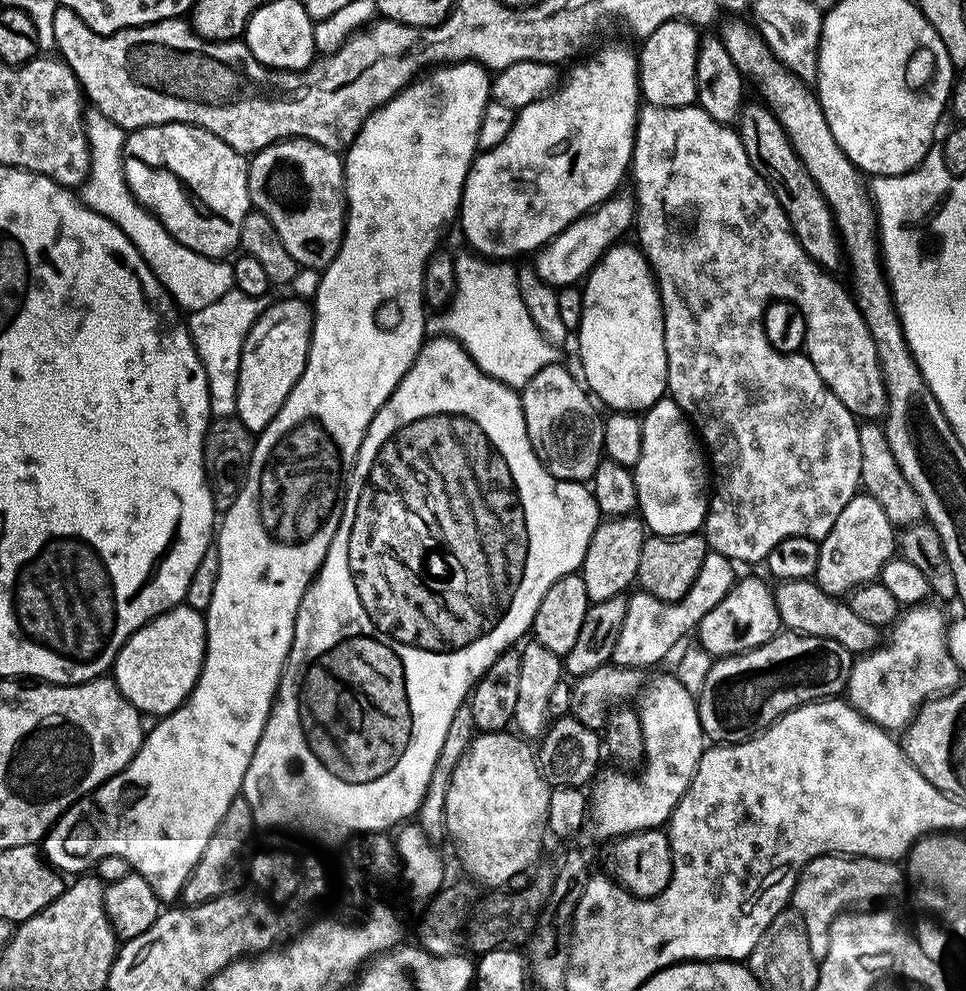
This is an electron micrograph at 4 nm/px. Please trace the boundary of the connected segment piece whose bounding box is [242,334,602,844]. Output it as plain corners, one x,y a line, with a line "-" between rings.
440,334
425,339
410,370
406,370
394,394
390,394
378,414
374,414
362,438
356,464
348,476
338,530
330,542
324,565
298,606
294,642
284,663
284,673
280,675
280,689
276,691
272,713
244,775
242,794
250,802
257,829
289,828
304,840
336,844
365,832
388,832
411,821
422,806
442,742
446,742
446,730
458,706
469,699
472,689
484,677
484,671
503,652
509,651
515,640
523,641
523,636
529,635
546,590
550,590
558,578
571,576
579,569
601,519
596,499
583,483
554,478
536,457
522,414
520,392
487,376
452,337

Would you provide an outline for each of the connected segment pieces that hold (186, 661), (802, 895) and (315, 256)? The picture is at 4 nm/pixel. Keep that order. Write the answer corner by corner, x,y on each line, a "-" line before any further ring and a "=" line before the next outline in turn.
178,604
169,612
163,612
161,616
155,616
149,624
141,626
124,643
122,650
116,655
115,662
112,663
110,669
111,679
116,681
120,693
141,714
148,715
149,712
152,718
166,717
192,695
192,691
198,682
200,671
204,665
207,633
208,622
205,613
194,610
189,604
=
829,854
826,856
819,856
814,858
806,865
806,867
800,871
800,876
796,880
796,885
792,891
792,898
790,901
791,907
796,909
798,914
802,914
802,922
806,922
806,934
810,938
810,954
814,954
814,958
819,962
826,958
826,950
830,946
830,926
840,917
840,913
845,910
856,910
861,906
872,906
875,900
888,900
891,896
896,896
900,892
900,887
903,886
905,880
906,884
906,872
903,867
897,861
894,860
875,860
874,858
866,858
865,856
841,856
839,854
=
293,138
280,140
255,153
248,166
248,193
252,208
266,214
278,230
278,238
286,245
290,258
300,268
328,267
338,254
344,237
344,222
348,219
348,199
344,193
344,161
341,153
332,152
326,146
318,146
312,140

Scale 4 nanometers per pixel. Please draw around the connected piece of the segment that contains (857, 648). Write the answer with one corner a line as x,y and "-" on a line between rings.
813,579
781,581
775,587
774,594
781,625
789,631
801,632
807,636
830,638
840,646
845,646
848,652
853,654
870,652
879,645
879,629
858,617
845,601
821,590
819,584

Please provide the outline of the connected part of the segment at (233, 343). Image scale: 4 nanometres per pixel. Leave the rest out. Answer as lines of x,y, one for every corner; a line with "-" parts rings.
234,290
223,295
218,302
202,306
202,310
187,317
188,332
192,336
198,358
206,370
213,417
231,416
235,413
242,342
250,326
270,304
271,299
268,296
244,295

